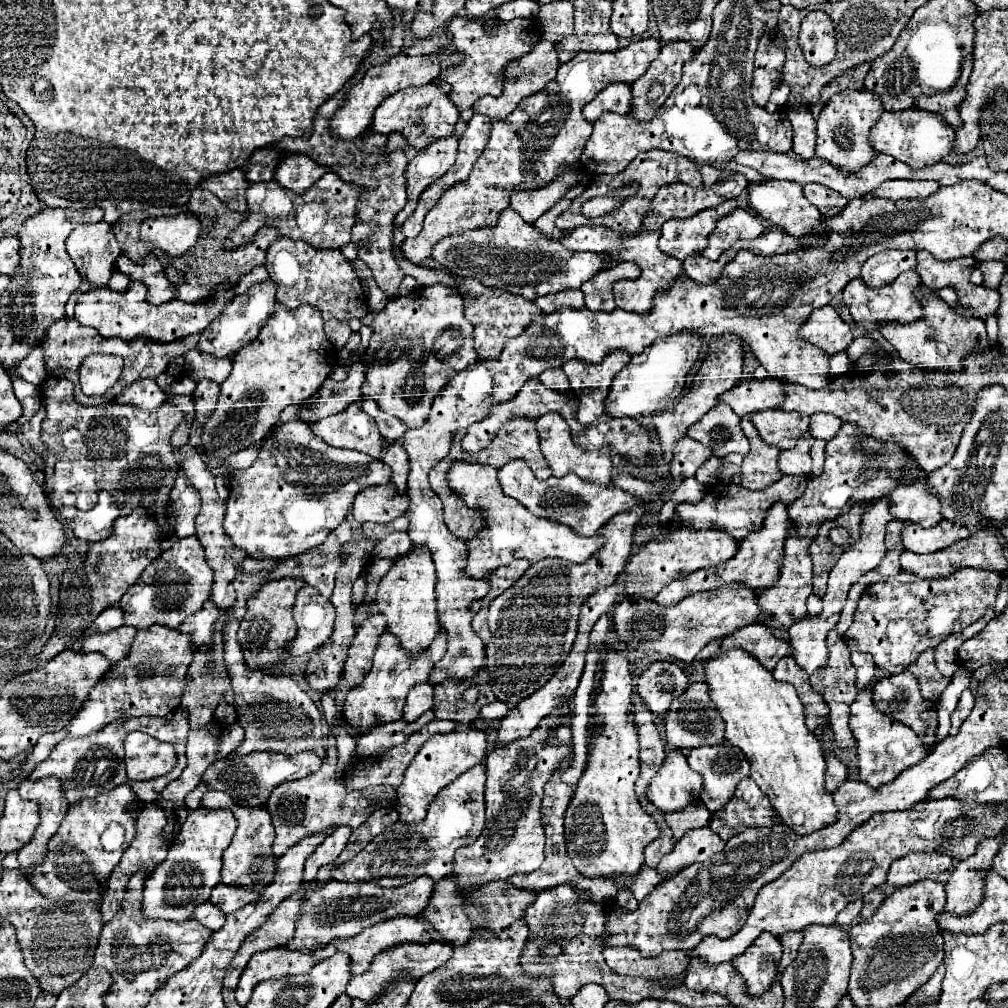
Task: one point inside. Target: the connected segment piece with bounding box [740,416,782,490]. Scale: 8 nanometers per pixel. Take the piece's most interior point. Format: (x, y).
(760, 467)

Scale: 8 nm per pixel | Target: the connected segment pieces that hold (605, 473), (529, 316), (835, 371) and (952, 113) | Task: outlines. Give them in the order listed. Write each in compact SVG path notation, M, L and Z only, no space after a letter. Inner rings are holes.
M550 412L546 416L542 416L538 420L538 434L540 434L540 450L542 450L542 456L544 460L548 462L548 466L552 468L552 474L562 478L570 472L574 472L576 476L580 476L582 480L590 480L590 482L598 482L598 484L608 484L612 482L610 480L610 474L612 474L612 460L610 460L610 446L606 448L600 448L600 450L594 450L594 452L588 452L588 450L582 450L578 448L574 442L572 442L572 436L570 436L570 428L566 424L566 420L556 414L556 412Z
M454 276L454 278L460 294L464 297L464 314L474 326L474 350L478 352L480 360L482 360L482 342L484 344L486 342L502 344L504 340L516 338L518 334L524 332L528 322L542 316L540 308L522 296L506 294L506 290L487 287L476 279L458 278L458 276Z
M838 352L830 358L830 374L832 376L844 376L850 372L850 360L846 358L846 352Z
M968 58L962 64L962 74L960 74L954 88L950 88L950 90L946 90L942 94L934 94L934 96L922 96L922 98L918 98L918 102L914 102L914 108L934 112L934 114L942 116L944 122L958 128L962 124L960 118L958 118L958 104L966 96L966 84L968 84L970 72L972 72L972 58Z

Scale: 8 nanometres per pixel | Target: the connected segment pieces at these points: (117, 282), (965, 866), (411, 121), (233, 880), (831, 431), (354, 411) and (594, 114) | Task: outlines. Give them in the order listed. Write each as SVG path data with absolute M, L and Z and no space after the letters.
M116 270L114 274L112 274L112 278L110 278L110 282L108 282L108 288L110 290L124 290L126 286L130 284L130 278L128 276L124 276L120 270Z
M1004 830L994 838L982 840L974 856L958 862L958 866L954 868L946 884L948 898L946 898L944 912L962 916L962 914L968 914L970 910L976 910L978 902L982 902L984 882L990 870L990 862L1002 842L1002 834Z
M426 84L420 88L406 88L392 96L388 96L374 112L372 128L380 134L392 134L398 132L410 142L410 148L424 150L428 144L446 138L454 132L454 126L458 122L458 110L450 110L450 98L448 98L450 86L436 86Z
M206 792L202 798L204 808L228 808L234 812L238 820L238 830L232 838L232 844L224 852L224 866L222 866L222 882L226 886L242 886L242 888L260 888L274 882L276 872L276 858L272 856L272 842L274 842L274 826L268 810L260 808L246 808L236 806L228 794L222 792Z
M814 414L810 416L810 428L808 432L814 436L814 438L820 438L820 440L832 440L834 434L840 430L840 420L832 414Z
M352 402L346 410L312 424L312 432L328 446L352 448L374 458L382 458L382 436L374 418L364 414L362 402Z
M610 84L604 88L590 104L582 108L582 116L592 124L600 118L602 112L616 112L616 114L628 114L630 112L630 84Z

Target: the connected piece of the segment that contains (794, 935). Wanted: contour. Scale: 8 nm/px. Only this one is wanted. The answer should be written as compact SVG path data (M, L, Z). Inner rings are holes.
M786 932L782 938L782 948L784 948L784 956L782 958L788 958L788 964L796 958L798 954L798 946L802 942L802 932Z

